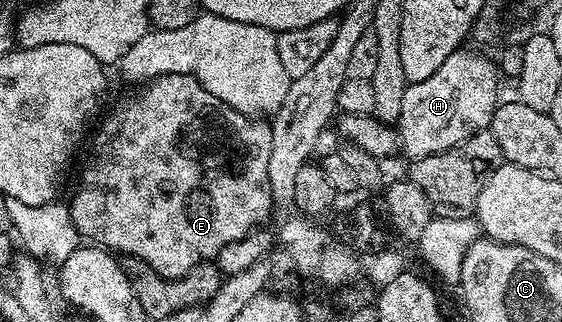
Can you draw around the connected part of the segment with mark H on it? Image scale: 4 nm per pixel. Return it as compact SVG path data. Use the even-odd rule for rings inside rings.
M461 49L450 53L442 65L426 81L409 83L406 93L402 97L402 113L398 120L398 130L400 132L400 143L403 154L412 159L421 159L434 153L442 153L470 137L474 133L485 130L491 124L492 115L497 109L498 98L496 94L500 91L500 81L502 75L497 64L492 63L480 51L467 51Z

